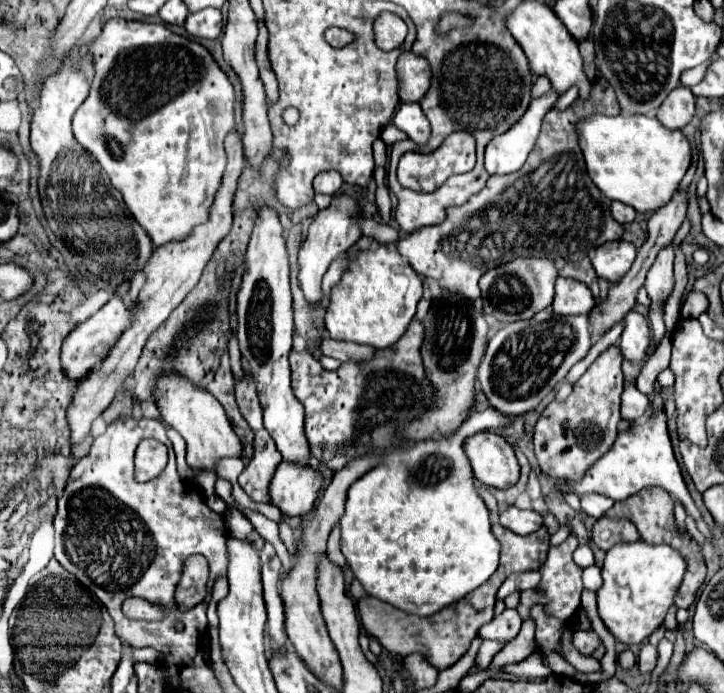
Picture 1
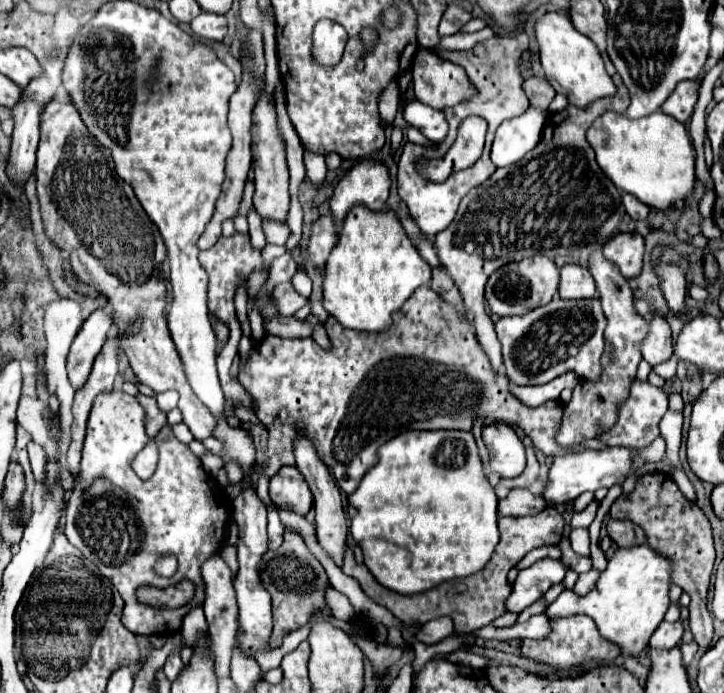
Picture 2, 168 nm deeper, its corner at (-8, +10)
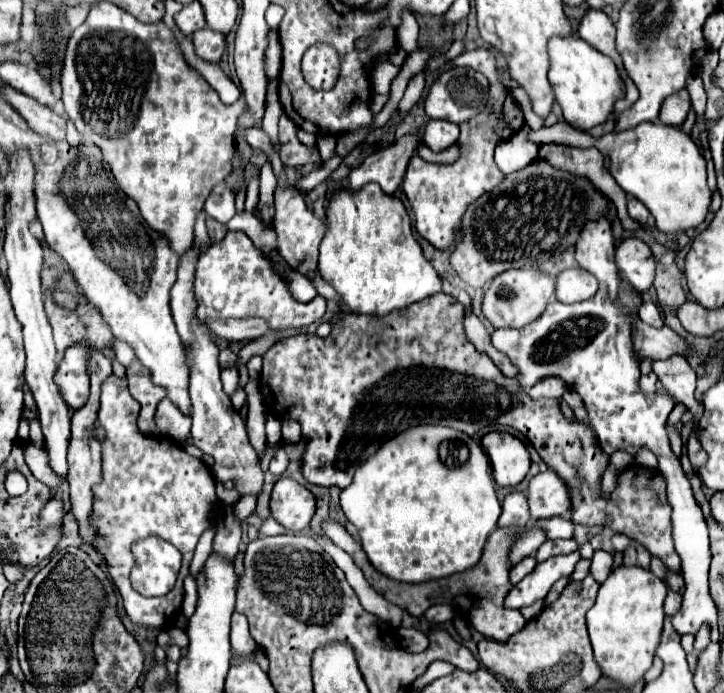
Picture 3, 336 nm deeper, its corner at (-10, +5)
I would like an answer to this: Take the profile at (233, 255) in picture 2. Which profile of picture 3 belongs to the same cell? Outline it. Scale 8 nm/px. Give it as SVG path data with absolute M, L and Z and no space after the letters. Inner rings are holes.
M228 232L224 240L200 254L194 276L198 318L264 318L272 330L304 328L318 322L326 312L326 300L316 296L308 303L292 298L286 282L272 270L270 260L252 244L244 232Z

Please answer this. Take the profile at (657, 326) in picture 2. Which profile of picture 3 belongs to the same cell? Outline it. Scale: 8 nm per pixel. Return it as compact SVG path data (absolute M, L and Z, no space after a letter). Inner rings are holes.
M672 356L666 360L654 360L652 370L664 384L666 392L676 398L676 402L684 404L692 414L696 414L696 420L702 412L702 406L694 400L694 388L696 388L696 374L686 362L684 356Z

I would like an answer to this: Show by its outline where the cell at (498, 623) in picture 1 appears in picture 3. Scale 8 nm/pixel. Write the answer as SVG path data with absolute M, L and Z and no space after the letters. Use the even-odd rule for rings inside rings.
M576 550L572 554L554 556L546 562L536 564L534 572L522 578L506 596L508 608L524 608L534 604L536 600L544 600L556 580L560 580L562 576L570 576L574 572L580 558L580 550Z

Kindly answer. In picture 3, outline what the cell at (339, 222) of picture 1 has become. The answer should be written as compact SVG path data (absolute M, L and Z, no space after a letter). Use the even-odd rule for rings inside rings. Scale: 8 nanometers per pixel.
M412 134L402 136L392 146L374 150L364 158L364 162L350 172L348 190L358 192L366 182L378 182L382 192L392 196L400 186L408 160L418 148L418 138Z

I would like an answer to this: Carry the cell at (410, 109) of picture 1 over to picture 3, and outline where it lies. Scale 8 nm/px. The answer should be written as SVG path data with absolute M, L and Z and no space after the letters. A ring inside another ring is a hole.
M428 120L424 126L424 144L434 152L450 148L458 140L458 124L448 120Z

